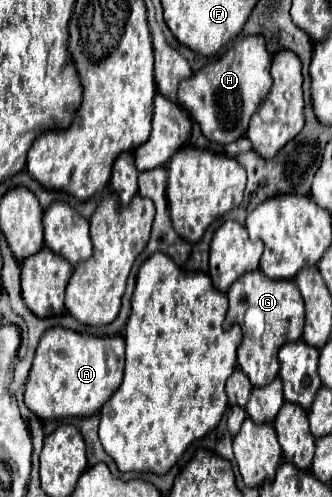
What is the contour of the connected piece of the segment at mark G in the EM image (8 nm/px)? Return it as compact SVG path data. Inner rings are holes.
M260 270L240 276L228 290L230 322L242 326L243 338L238 346L238 366L252 380L254 386L264 386L278 376L278 350L286 342L302 338L304 304L292 280L272 280Z

